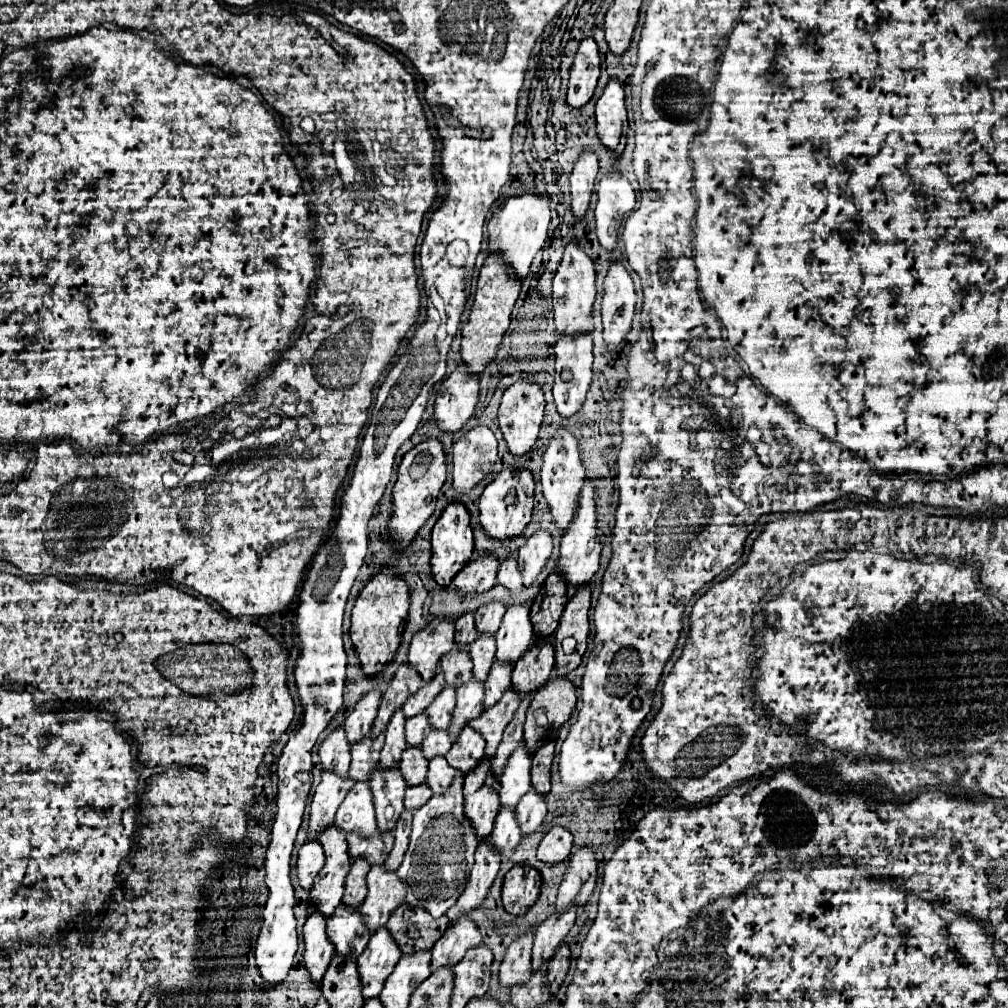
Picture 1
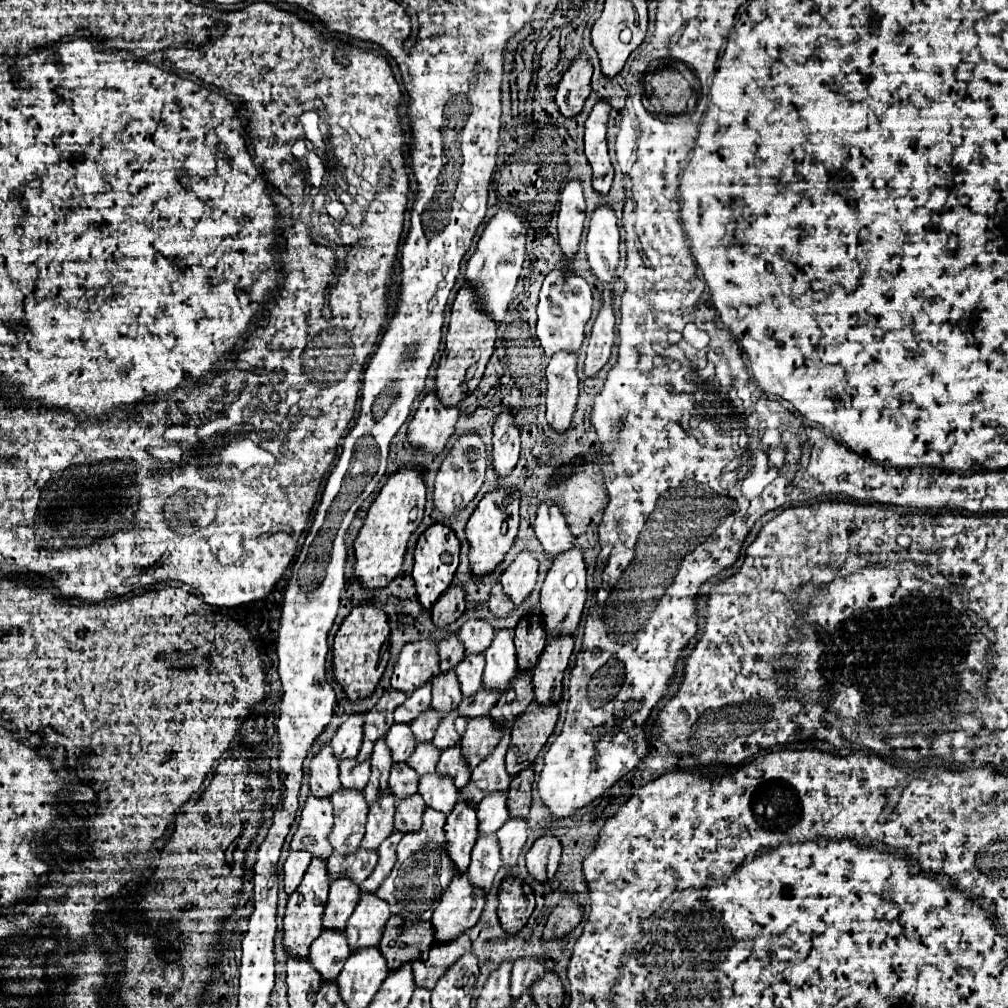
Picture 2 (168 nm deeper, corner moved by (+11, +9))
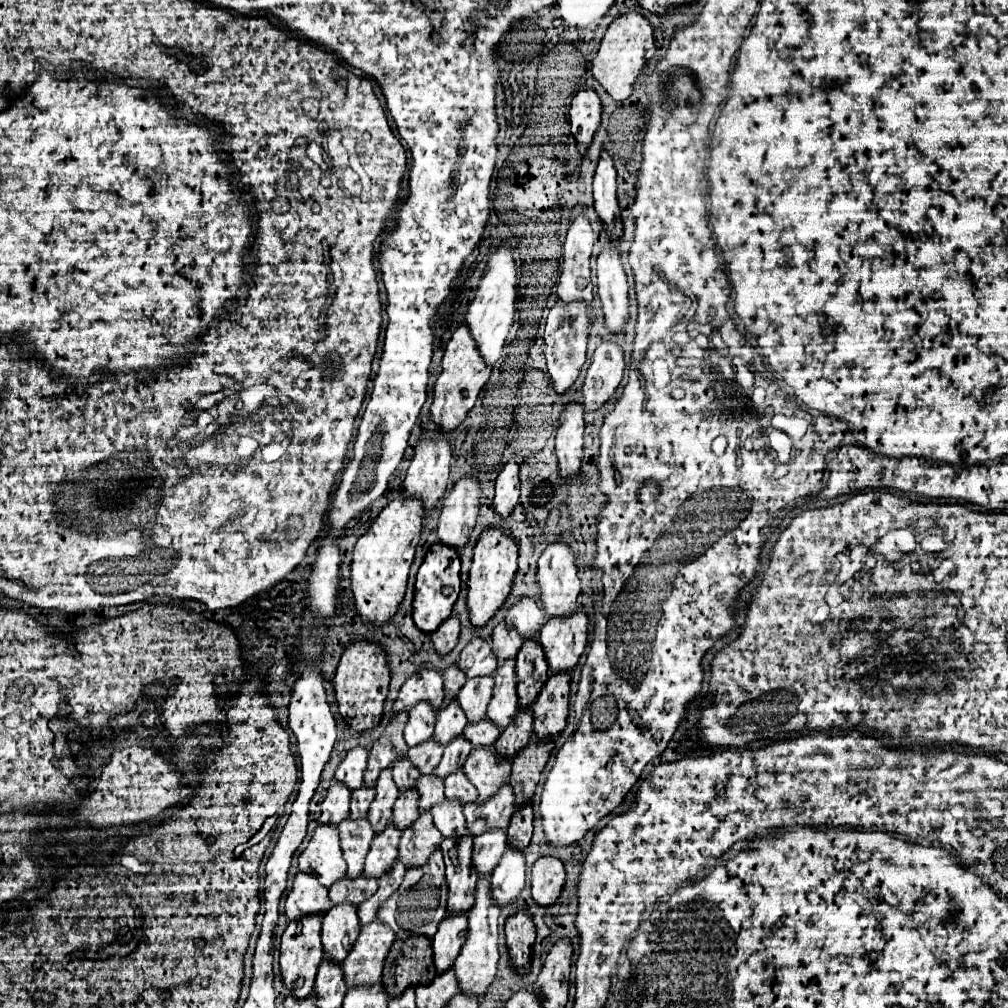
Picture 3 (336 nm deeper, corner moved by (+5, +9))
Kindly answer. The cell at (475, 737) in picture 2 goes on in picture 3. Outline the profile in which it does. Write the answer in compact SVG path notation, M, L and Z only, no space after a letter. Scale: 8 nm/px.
M479 746L473 748L463 764L463 770L471 784L477 788L479 798L489 798L497 786L503 786L509 780L509 758L501 758L495 748Z

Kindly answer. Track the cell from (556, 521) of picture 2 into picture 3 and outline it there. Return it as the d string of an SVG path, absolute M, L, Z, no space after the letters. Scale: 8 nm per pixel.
M547 544L537 564L537 580L547 616L575 612L577 596L581 594L581 580L575 566L575 552L569 544Z

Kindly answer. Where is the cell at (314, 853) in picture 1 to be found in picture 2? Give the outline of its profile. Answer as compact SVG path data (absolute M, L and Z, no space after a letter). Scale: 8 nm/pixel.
M305 850L289 852L289 858L283 864L283 882L285 882L287 894L293 894L299 888L309 862L311 862L311 854L307 854Z

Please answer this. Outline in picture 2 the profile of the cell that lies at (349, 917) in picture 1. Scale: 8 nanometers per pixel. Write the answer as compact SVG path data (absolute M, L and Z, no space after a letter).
M323 930L311 944L309 962L321 974L323 982L333 982L343 970L343 962L349 958L349 946L343 932Z

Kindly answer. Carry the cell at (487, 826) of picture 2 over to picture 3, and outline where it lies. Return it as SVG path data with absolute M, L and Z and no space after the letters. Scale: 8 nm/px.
M491 828L475 838L473 866L477 866L479 874L493 872L493 866L497 866L505 846L507 846L507 832L503 828Z

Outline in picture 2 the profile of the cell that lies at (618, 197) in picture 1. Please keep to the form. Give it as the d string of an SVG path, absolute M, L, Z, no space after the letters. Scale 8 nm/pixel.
M609 204L599 206L591 216L587 232L589 268L601 282L615 282L615 268L619 264L619 228L615 212Z

